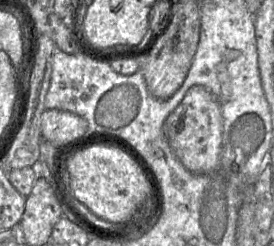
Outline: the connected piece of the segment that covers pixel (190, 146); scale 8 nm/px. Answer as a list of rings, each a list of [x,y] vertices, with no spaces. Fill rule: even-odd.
[[[192,86],[163,123],[163,133],[183,166],[194,174],[212,172],[220,158],[223,122],[215,97],[203,86]]]

